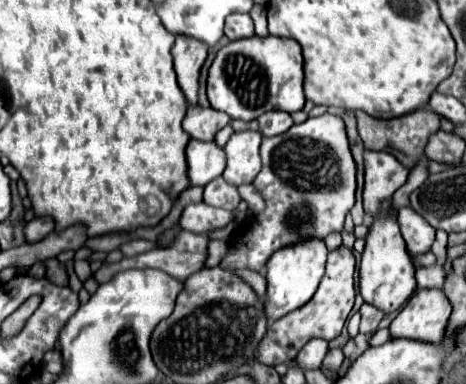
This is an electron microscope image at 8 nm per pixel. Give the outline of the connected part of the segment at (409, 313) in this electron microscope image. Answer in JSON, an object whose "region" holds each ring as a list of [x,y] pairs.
{"region":[[[416,289],[390,325],[392,337],[440,341],[450,317],[450,301],[442,289]]]}

